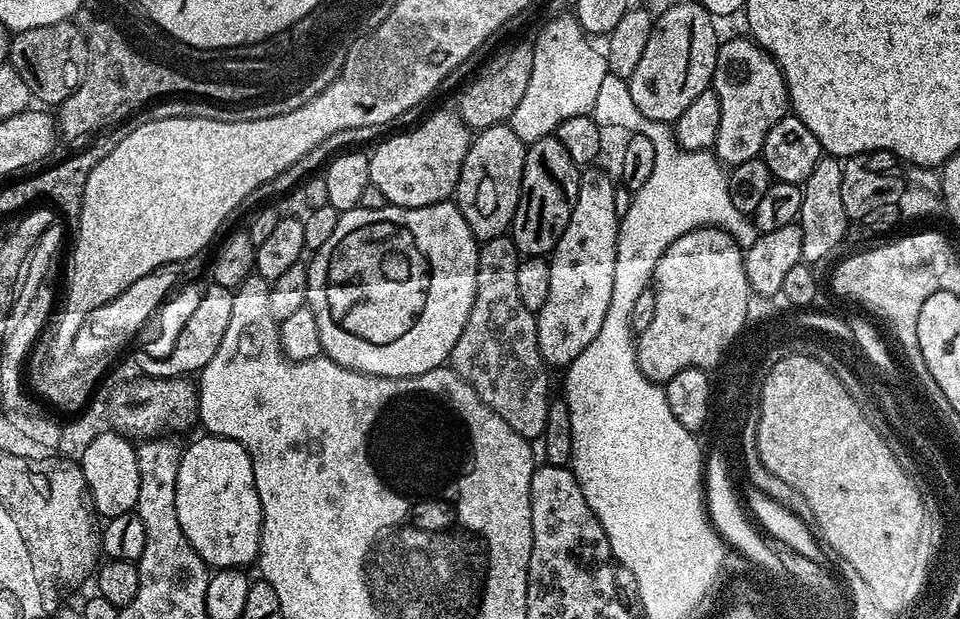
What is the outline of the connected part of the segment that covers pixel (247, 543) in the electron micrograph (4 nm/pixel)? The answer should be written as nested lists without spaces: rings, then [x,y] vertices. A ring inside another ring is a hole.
[[[207,434],[201,437],[180,454],[174,498],[178,526],[182,526],[182,534],[209,569],[247,569],[247,564],[260,555],[262,530],[262,506],[254,486],[250,454],[230,438]]]

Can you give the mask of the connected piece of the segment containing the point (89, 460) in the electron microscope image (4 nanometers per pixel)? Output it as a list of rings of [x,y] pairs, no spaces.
[[[111,430],[98,433],[78,457],[78,463],[86,478],[87,494],[96,507],[97,517],[114,517],[135,509],[138,502],[138,458],[129,437]]]

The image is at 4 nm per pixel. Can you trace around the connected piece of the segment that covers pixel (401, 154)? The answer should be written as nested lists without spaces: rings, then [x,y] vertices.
[[[436,112],[417,128],[382,140],[368,156],[368,178],[382,190],[382,194],[386,194],[389,205],[421,208],[447,200],[455,193],[460,167],[470,143],[470,129],[461,123],[458,115]]]

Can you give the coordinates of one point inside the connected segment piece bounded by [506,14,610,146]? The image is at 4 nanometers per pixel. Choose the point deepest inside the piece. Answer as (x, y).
(567, 71)

